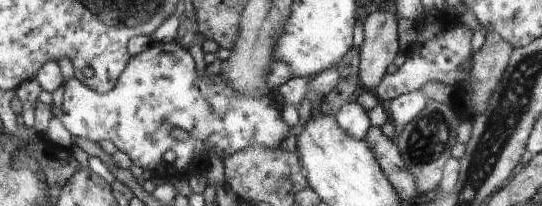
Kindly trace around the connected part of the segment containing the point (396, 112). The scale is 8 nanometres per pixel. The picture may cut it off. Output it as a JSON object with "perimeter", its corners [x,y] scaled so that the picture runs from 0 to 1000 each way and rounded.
{"perimeter":[[[775,432],[727,476],[720,500],[720,583],[729,602],[731,660],[756,597],[782,519],[792,471]]]}

